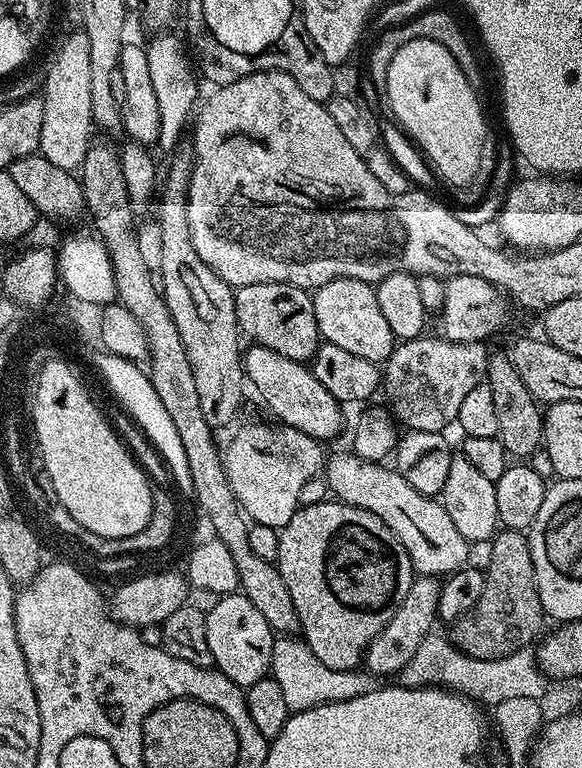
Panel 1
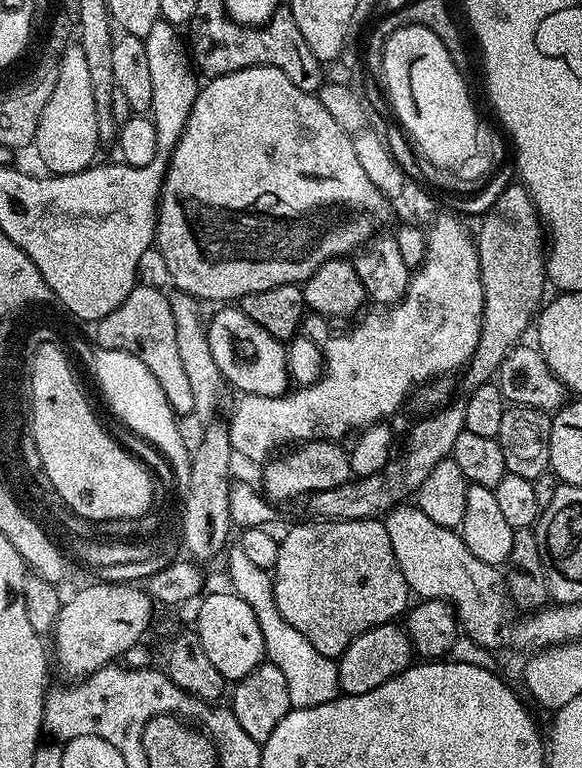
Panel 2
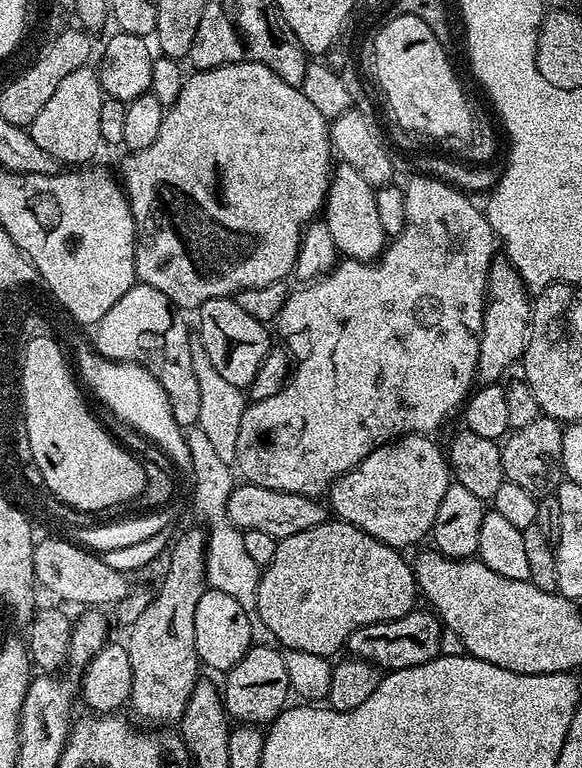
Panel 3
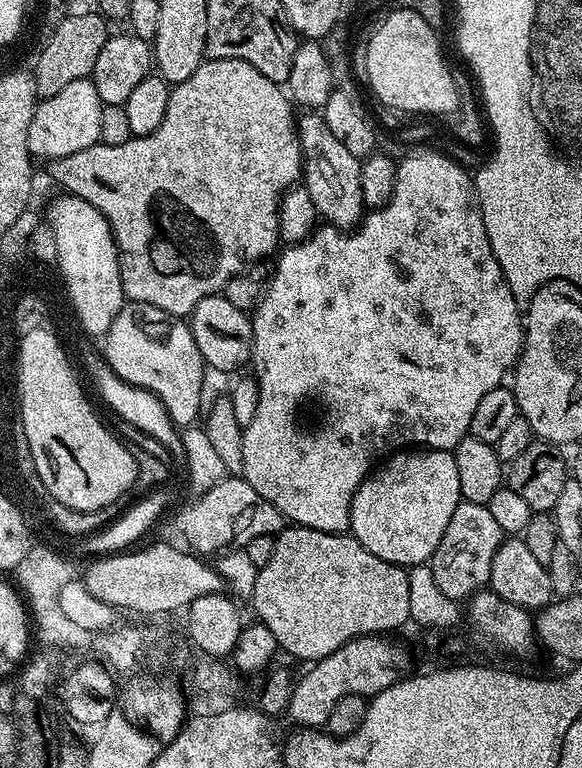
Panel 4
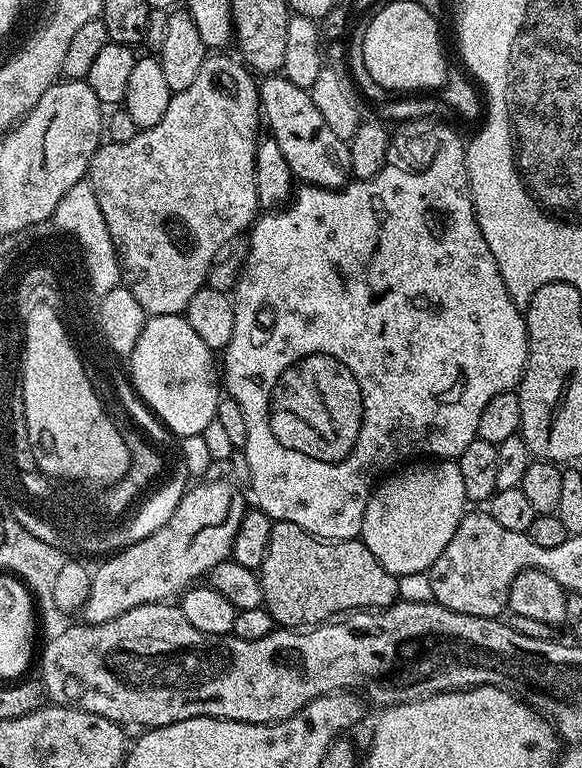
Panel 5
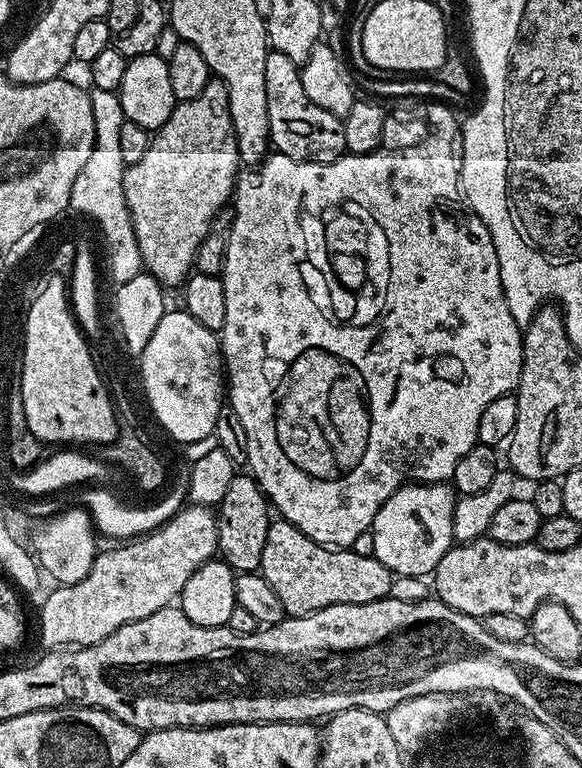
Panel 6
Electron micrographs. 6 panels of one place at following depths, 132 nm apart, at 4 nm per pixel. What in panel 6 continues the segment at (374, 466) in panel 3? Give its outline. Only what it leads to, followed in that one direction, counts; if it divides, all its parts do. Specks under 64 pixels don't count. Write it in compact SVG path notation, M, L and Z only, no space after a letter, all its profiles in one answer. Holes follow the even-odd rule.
M413 482L390 494L382 502L382 510L378 510L370 529L371 555L396 576L431 575L454 543L453 511L457 499L455 489L446 482Z

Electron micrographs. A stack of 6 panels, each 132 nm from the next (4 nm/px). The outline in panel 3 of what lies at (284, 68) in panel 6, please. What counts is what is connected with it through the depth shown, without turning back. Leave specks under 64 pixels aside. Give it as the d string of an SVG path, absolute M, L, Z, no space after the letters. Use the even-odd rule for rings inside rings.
M340 162L333 167L324 199L322 221L329 227L334 246L341 257L371 262L386 247L386 237L378 219L376 189L366 182L366 178L362 178L362 174L358 174L358 170L354 170L354 166Z

